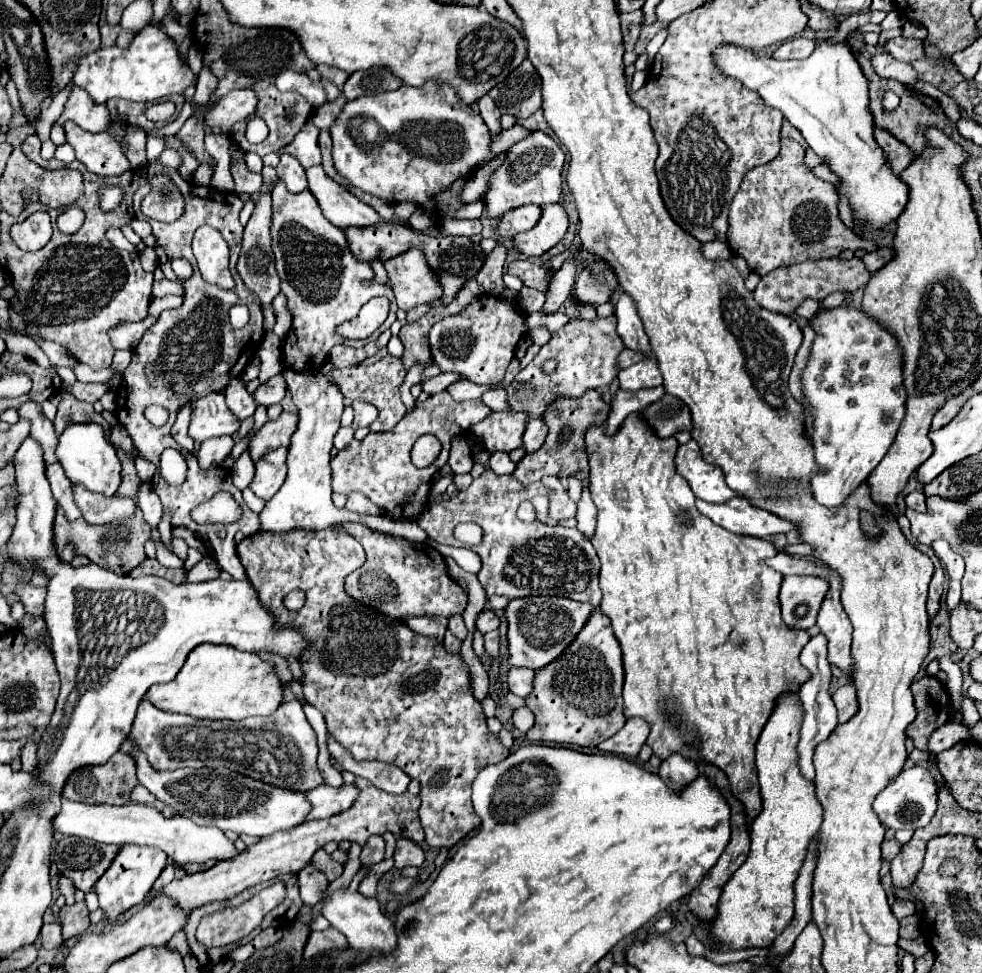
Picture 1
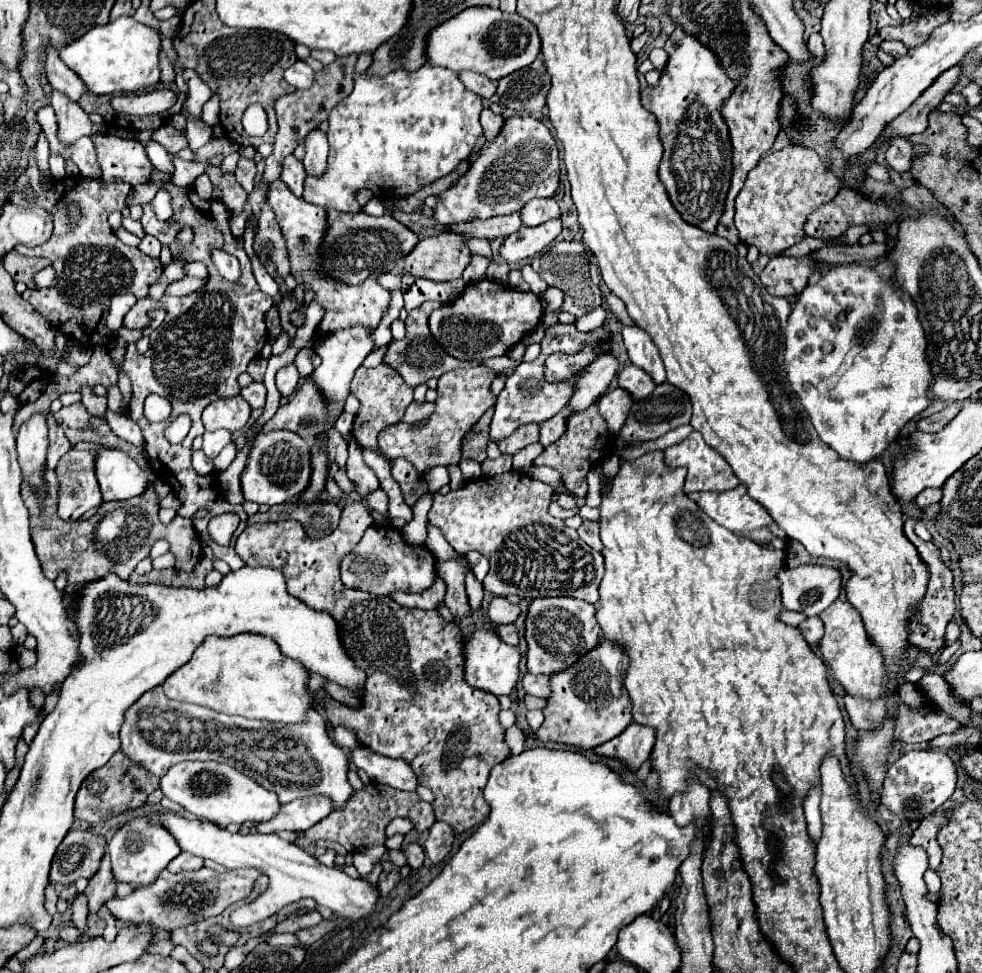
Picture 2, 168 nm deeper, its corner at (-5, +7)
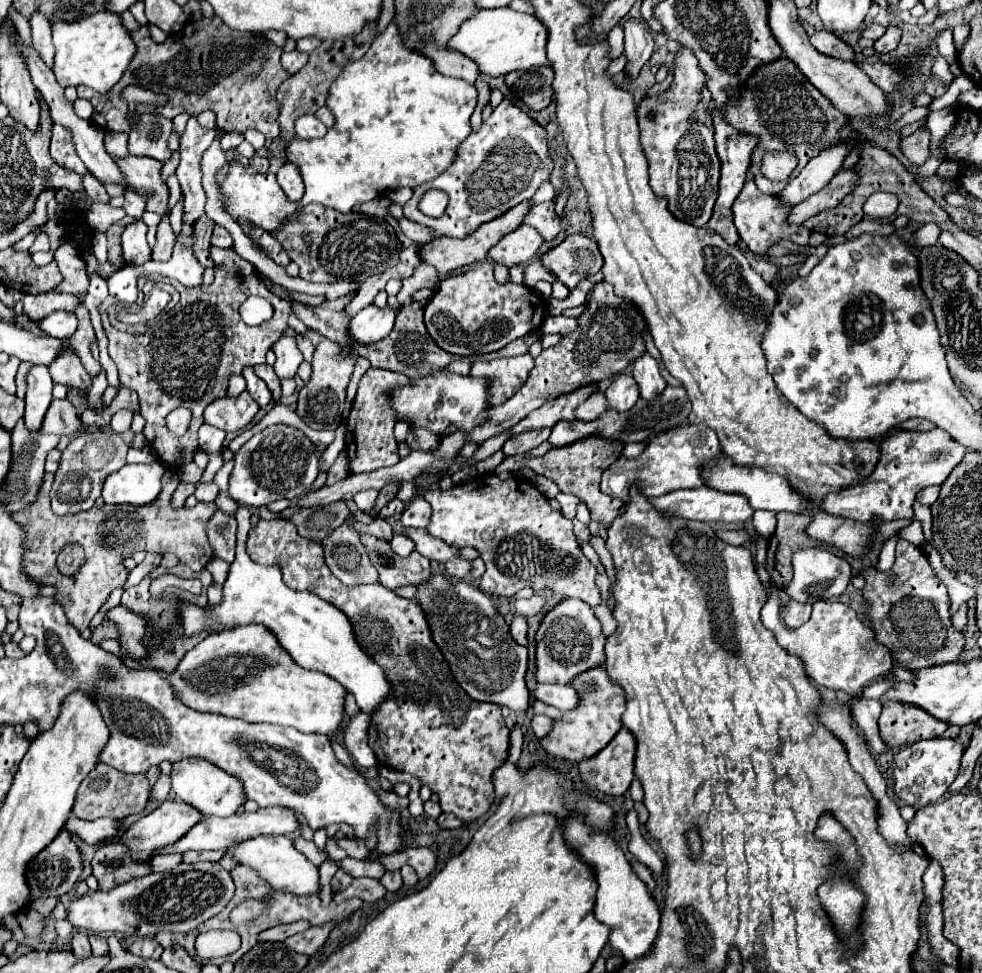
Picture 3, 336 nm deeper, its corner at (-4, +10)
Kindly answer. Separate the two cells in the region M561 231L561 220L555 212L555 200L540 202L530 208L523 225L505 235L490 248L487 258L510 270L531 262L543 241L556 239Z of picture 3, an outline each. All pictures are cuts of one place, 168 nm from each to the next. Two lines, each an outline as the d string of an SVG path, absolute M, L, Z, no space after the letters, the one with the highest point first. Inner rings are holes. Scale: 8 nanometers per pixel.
M555 200L540 202L530 208L523 224L538 231L544 241L556 239L561 231L561 220L555 212Z
M523 224L490 248L487 258L494 261L493 264L500 264L508 270L520 264L527 265L536 255L543 241L536 229Z

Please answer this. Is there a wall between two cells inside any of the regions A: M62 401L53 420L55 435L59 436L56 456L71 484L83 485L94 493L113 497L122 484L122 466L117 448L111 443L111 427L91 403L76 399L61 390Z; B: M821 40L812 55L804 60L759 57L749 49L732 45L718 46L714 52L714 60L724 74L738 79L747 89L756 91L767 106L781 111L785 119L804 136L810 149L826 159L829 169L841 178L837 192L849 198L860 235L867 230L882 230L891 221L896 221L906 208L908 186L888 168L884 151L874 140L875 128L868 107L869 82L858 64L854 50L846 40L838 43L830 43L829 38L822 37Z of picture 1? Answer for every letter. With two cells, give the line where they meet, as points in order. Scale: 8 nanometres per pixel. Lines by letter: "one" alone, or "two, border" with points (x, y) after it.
A: two, border (58, 435), (71, 423), (95, 422), (101, 426), (104, 430), (105, 438), (110, 442)
B: one

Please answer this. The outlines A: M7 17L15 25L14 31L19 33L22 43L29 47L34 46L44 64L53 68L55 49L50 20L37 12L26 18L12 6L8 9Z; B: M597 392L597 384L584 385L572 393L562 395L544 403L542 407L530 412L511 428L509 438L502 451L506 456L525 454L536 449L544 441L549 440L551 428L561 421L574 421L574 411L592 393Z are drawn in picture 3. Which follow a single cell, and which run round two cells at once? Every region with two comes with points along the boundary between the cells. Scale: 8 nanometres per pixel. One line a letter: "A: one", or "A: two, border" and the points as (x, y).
A: two, border (28, 18), (29, 32), (33, 45)
B: two, border (550, 428), (531, 429), (509, 438)

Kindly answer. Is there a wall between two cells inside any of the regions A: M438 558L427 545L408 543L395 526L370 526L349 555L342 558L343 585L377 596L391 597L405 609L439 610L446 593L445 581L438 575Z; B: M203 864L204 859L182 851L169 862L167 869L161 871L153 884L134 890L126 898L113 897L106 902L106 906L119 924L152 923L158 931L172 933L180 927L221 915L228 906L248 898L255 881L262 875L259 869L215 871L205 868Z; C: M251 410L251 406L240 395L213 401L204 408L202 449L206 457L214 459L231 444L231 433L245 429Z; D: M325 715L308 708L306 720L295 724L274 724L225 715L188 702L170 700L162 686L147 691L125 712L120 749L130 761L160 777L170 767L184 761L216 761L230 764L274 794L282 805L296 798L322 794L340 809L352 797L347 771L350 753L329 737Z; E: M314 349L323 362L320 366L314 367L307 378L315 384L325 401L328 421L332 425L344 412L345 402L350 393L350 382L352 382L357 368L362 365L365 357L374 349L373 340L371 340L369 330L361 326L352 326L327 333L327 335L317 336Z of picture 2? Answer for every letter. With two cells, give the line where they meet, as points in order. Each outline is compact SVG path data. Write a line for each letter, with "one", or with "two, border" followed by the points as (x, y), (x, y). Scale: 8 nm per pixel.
A: two, border (438, 578), (420, 593), (407, 593), (398, 590), (391, 596)
B: two, border (203, 867), (177, 872), (170, 872), (165, 869)
C: two, border (204, 431), (224, 428), (232, 432)
D: one
E: one

